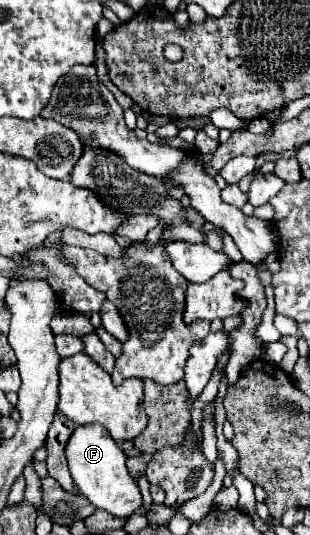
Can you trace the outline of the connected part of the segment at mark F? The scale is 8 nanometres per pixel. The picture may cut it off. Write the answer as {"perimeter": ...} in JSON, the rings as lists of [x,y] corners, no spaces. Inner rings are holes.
{"perimeter":[[[98,424],[76,426],[66,444],[66,458],[68,458],[68,470],[72,474],[78,492],[86,496],[96,508],[106,510],[118,518],[128,518],[142,506],[138,484],[130,480],[130,474],[126,470],[126,456],[118,448],[118,444],[110,438],[104,426]]]}

